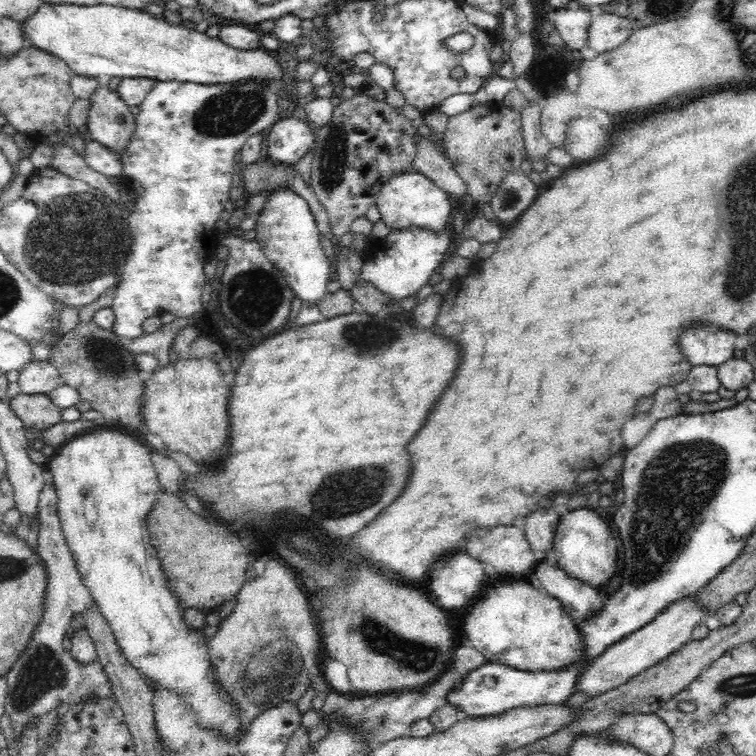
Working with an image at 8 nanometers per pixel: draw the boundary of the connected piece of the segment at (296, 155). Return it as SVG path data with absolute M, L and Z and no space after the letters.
M297 116L276 121L266 138L268 156L277 164L295 165L315 144L315 133Z

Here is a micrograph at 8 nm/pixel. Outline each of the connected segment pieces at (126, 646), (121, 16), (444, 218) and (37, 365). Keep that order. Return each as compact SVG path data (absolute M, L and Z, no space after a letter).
M101 422L96 430L76 436L57 448L45 467L56 487L57 515L82 582L93 596L96 607L109 622L118 647L128 663L156 685L180 692L184 702L190 704L190 710L194 710L194 718L202 728L230 738L236 734L242 736L241 719L236 706L232 700L228 700L228 696L224 696L224 690L212 682L213 671L206 636L200 629L186 625L182 617L182 610L186 608L168 587L160 559L151 543L146 519L163 492L151 460L150 446L135 435Z
M42 3L22 24L23 33L28 36L32 47L36 47L41 51L48 52L62 59L68 66L69 70L74 75L93 76L101 79L108 79L112 76L119 78L149 78L157 81L178 81L178 82L192 82L194 84L238 84L244 80L254 80L256 82L270 84L270 82L280 82L284 80L284 70L282 69L282 61L276 59L276 55L263 47L258 47L254 50L240 50L232 46L224 44L218 37L210 37L205 32L196 31L196 29L189 29L184 25L170 24L164 18L156 18L144 9L131 9L106 4L97 4L92 6L82 6L76 4L66 3Z
M415 170L400 173L388 180L376 200L381 220L394 232L408 227L426 227L435 234L440 234L446 225L453 223L451 217L455 214L454 201L446 191L429 180L425 174Z
M32 361L18 371L20 392L24 394L45 394L62 385L58 367L50 361Z

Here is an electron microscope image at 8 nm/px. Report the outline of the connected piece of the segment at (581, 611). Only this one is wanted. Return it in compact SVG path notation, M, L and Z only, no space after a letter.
M538 558L533 568L532 580L546 592L557 598L564 610L576 623L593 615L603 607L603 591L582 581L569 577L560 567L556 568L548 561Z

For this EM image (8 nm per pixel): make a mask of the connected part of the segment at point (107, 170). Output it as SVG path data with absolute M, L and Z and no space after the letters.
M96 141L85 142L85 152L82 157L93 170L108 178L118 177L123 172L121 154Z

